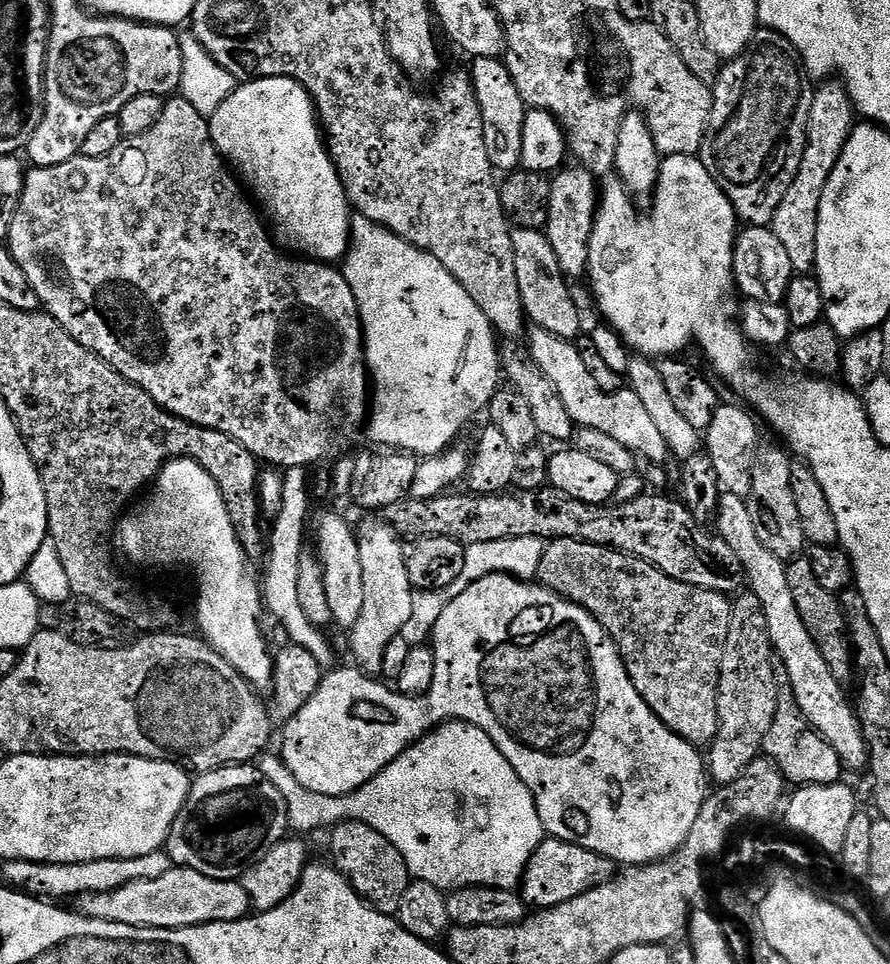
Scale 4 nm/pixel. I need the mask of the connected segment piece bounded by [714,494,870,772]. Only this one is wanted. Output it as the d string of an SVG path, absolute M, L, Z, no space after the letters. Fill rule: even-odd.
M721 495L719 499L719 515L714 523L715 530L720 531L724 548L732 548L738 554L741 569L747 583L752 583L751 595L762 602L762 610L766 614L766 624L770 634L775 655L782 665L783 675L790 678L790 687L794 690L794 698L802 710L802 714L812 724L830 746L838 754L845 769L860 772L869 767L870 753L868 743L860 720L856 716L853 701L848 700L845 685L830 674L830 666L826 666L826 658L822 658L822 650L810 638L810 630L806 630L806 622L802 622L802 614L798 614L798 606L794 606L794 594L790 594L790 582L785 561L779 560L758 538L758 526L752 517L749 501L743 496Z

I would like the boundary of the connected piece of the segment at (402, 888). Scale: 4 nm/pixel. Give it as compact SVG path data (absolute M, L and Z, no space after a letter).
M348 820L331 829L331 863L347 878L352 888L367 904L382 914L396 916L402 906L402 894L406 894L410 883L408 867L402 854L378 830L357 820Z

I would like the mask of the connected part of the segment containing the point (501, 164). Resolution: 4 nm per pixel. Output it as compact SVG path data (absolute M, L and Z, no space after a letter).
M484 57L474 58L472 64L470 75L475 86L476 96L479 98L479 106L483 111L484 137L492 167L502 172L513 171L521 165L523 124L528 107L521 98L521 92L504 61L497 57Z

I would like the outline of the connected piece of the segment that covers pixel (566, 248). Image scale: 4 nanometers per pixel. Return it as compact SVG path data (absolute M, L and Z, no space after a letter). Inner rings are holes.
M564 166L551 177L546 235L554 246L554 258L569 278L583 277L588 270L588 243L598 211L598 180L587 168ZM597 184L597 188L596 188Z

